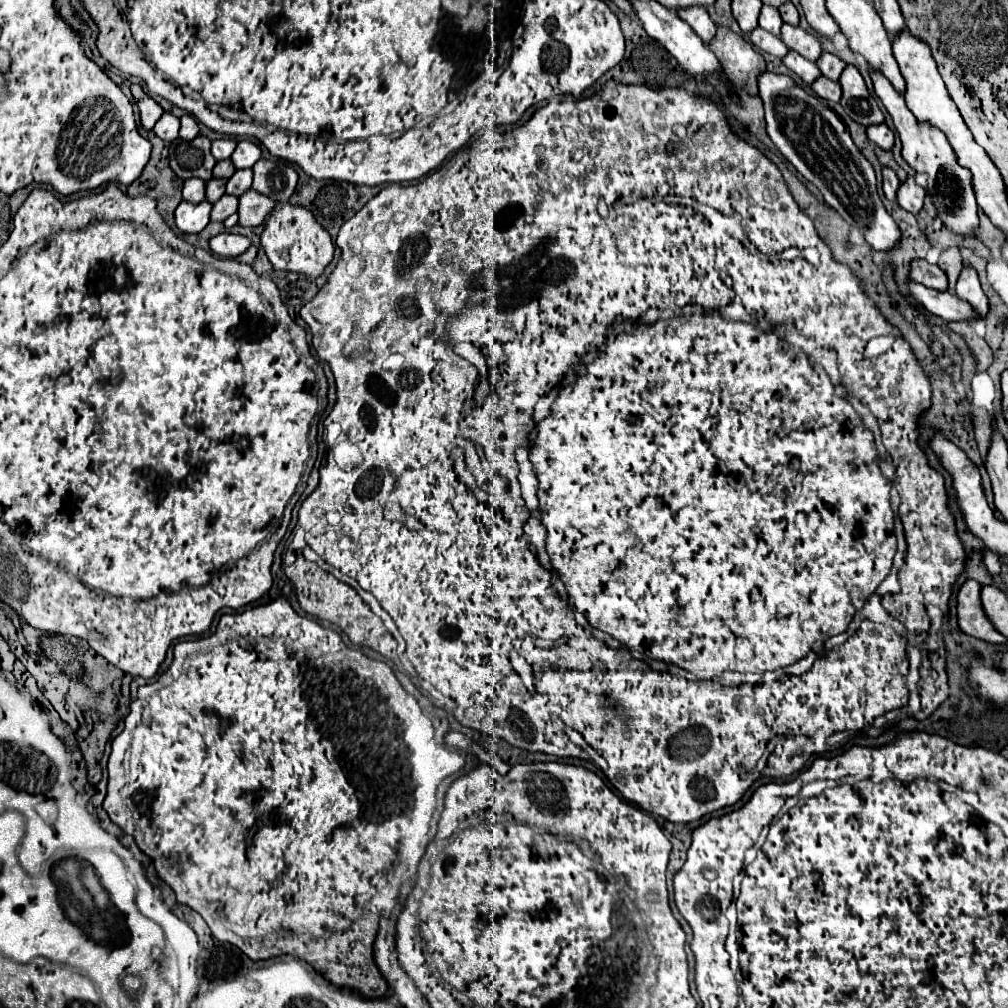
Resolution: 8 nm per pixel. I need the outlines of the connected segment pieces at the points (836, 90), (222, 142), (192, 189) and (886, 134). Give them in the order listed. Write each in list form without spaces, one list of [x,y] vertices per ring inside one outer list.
[[[821,75],[821,79],[817,79],[817,83],[811,85],[811,89],[817,93],[817,97],[821,97],[821,99],[825,99],[825,101],[837,103],[837,101],[841,99],[841,85],[825,79],[823,75]]]
[[[217,139],[217,141],[213,141],[211,151],[217,161],[223,161],[223,159],[231,159],[235,147],[237,147],[235,139]]]
[[[187,179],[183,185],[183,199],[189,203],[205,201],[205,181],[203,179]]]
[[[883,123],[883,125],[867,127],[867,135],[869,135],[869,139],[871,139],[877,147],[881,147],[881,149],[885,149],[885,151],[891,151],[891,147],[893,147],[893,143],[895,143],[893,131],[891,131],[885,123]]]

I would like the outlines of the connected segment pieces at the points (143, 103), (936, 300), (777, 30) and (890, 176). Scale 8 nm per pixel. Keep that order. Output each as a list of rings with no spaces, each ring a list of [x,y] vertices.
[[[135,83],[135,85],[131,87],[131,91],[133,91],[135,103],[137,103],[139,111],[141,111],[141,125],[143,125],[143,129],[151,131],[153,125],[157,123],[157,119],[163,115],[163,109],[161,109],[159,103],[155,103],[155,101],[143,91],[141,85]]]
[[[909,283],[911,295],[933,315],[945,319],[945,321],[973,321],[979,319],[979,313],[959,299],[957,295],[951,295],[947,291],[931,291],[927,287],[921,287],[919,283]]]
[[[763,5],[761,9],[761,15],[759,15],[759,27],[773,33],[773,35],[781,35],[781,17],[779,17],[779,11],[775,7],[769,7],[769,5]]]
[[[883,167],[883,191],[885,191],[885,197],[889,201],[895,201],[897,187],[899,187],[899,179],[897,179],[895,171],[889,167]]]

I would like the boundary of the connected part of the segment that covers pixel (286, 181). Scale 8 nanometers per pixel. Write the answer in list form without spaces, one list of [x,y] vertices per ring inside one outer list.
[[[259,159],[253,173],[253,189],[277,203],[287,203],[297,187],[297,171],[281,159]]]

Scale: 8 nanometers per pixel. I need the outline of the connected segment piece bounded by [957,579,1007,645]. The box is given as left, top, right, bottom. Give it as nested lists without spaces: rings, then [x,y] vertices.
[[[973,579],[965,581],[965,585],[957,595],[957,617],[959,617],[961,631],[971,637],[997,645],[1007,641],[1007,637],[1001,635],[985,615],[981,607],[981,585]]]

